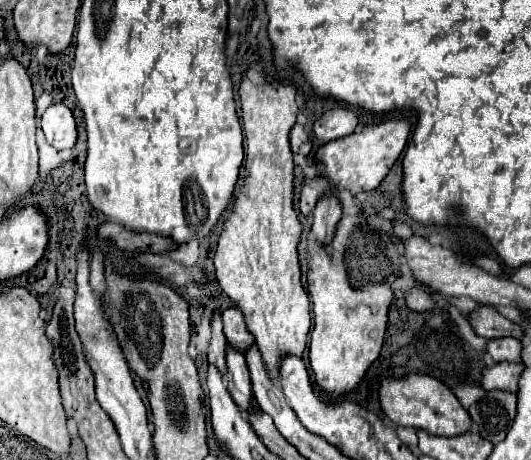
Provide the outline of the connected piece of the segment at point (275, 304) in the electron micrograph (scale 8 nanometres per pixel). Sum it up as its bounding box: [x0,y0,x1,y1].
[215,76,311,378]

